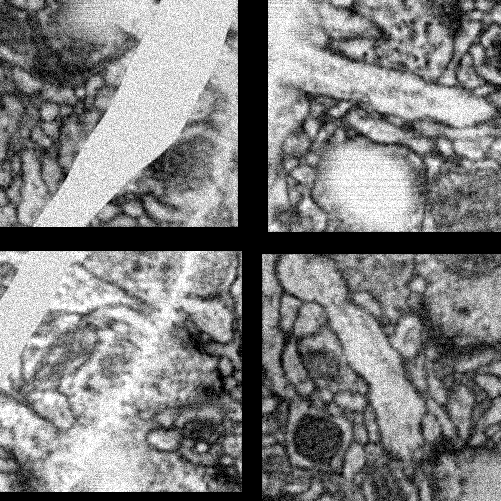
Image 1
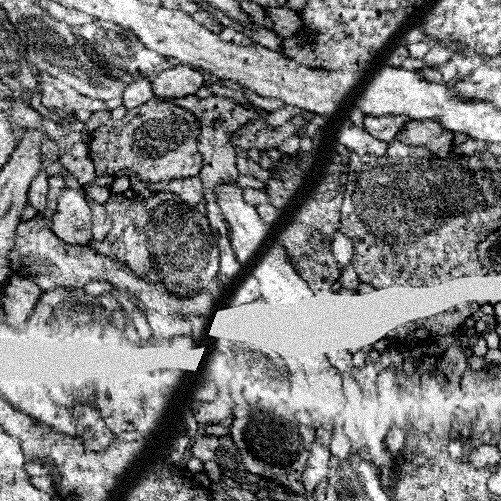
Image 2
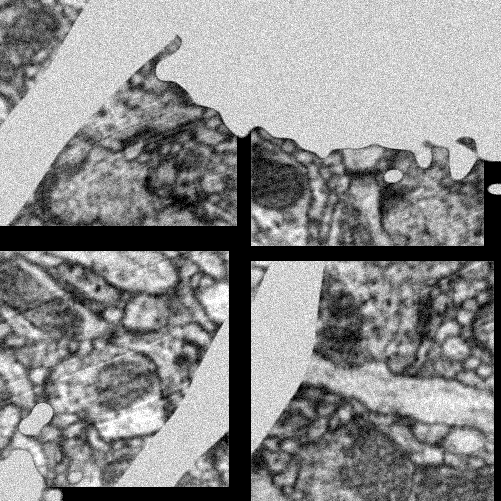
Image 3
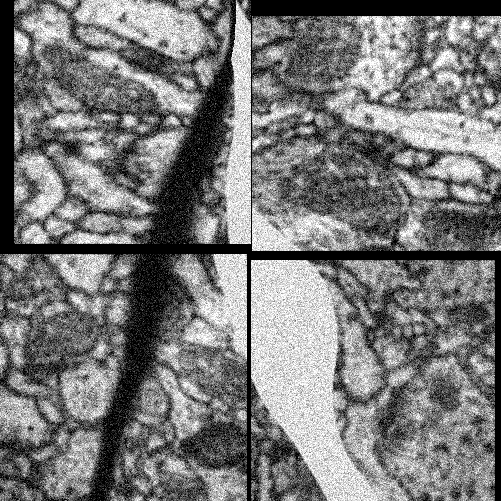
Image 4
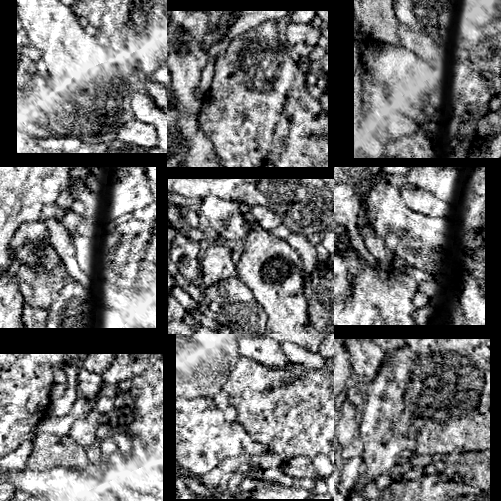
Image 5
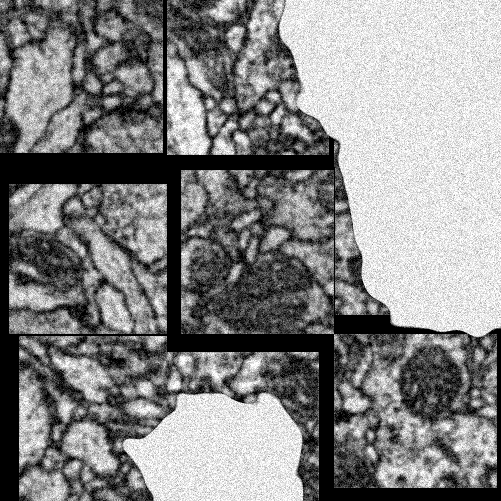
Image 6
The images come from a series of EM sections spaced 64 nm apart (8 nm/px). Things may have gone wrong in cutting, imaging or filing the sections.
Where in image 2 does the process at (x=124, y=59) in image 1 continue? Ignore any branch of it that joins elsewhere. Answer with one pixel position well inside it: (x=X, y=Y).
(x=181, y=80)

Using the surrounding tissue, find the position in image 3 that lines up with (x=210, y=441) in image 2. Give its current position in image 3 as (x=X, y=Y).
(x=218, y=173)

